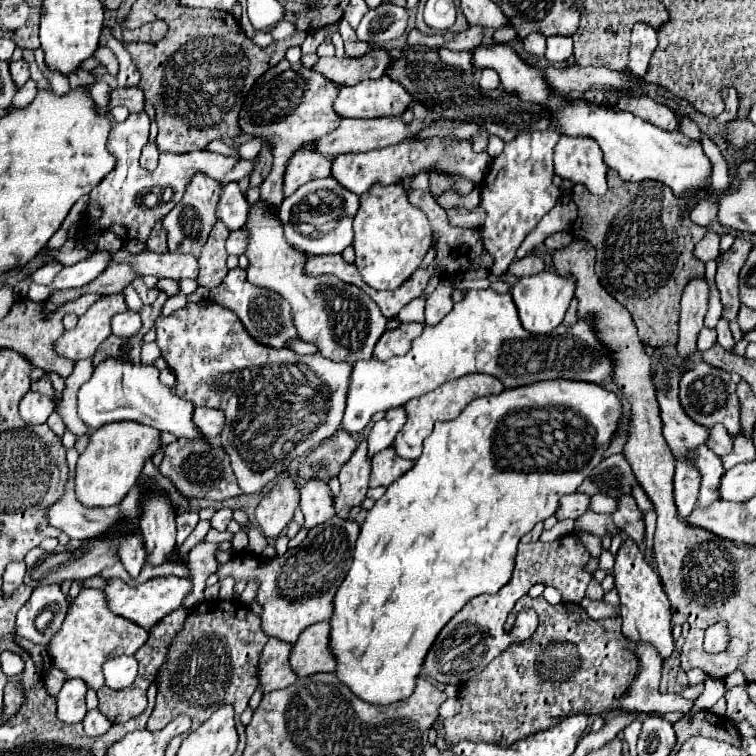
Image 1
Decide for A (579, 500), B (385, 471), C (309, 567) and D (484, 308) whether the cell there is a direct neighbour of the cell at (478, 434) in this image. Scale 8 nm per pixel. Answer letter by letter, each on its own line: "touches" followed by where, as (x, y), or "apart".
A: touches (560, 500)
B: touches (401, 475)
C: touches (347, 573)
D: touches (554, 379)

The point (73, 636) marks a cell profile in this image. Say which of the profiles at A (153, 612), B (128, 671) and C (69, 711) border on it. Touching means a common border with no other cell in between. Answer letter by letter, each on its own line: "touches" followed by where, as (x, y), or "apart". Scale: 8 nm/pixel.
A: touches (122, 615)
B: touches (107, 658)
C: touches (80, 679)

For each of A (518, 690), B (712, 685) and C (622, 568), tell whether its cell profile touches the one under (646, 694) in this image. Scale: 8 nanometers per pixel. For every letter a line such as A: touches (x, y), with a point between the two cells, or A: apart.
A: touches (632, 681)
B: touches (692, 706)
C: touches (652, 645)

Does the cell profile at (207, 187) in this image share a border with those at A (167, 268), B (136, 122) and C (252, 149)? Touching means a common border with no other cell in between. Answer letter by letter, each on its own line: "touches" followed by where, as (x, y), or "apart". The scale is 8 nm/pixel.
A: touches (183, 252)
B: touches (186, 187)
C: apart

